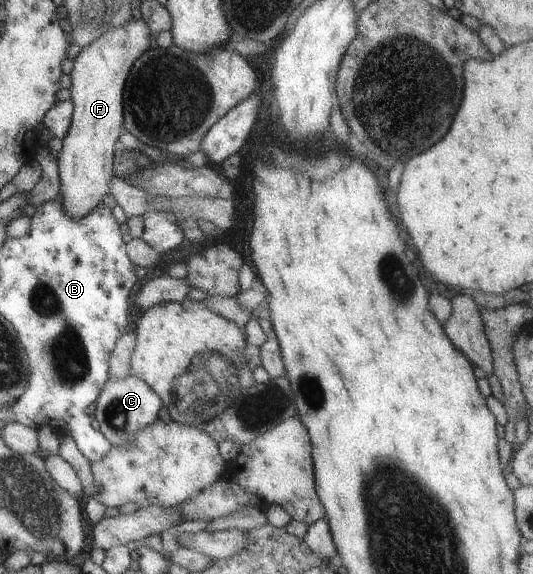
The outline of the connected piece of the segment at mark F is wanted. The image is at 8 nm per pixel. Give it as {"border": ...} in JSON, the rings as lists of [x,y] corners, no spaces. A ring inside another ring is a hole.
{"border":[[[129,18],[123,26],[111,28],[95,38],[89,46],[80,48],[73,60],[73,67],[69,73],[70,100],[73,104],[71,122],[67,134],[62,138],[61,150],[57,153],[58,175],[60,180],[61,206],[63,212],[71,218],[85,218],[103,202],[103,196],[109,194],[109,181],[113,175],[113,151],[118,147],[117,138],[122,130],[122,94],[126,74],[135,58],[147,50],[149,44],[149,28],[142,18]]]}

